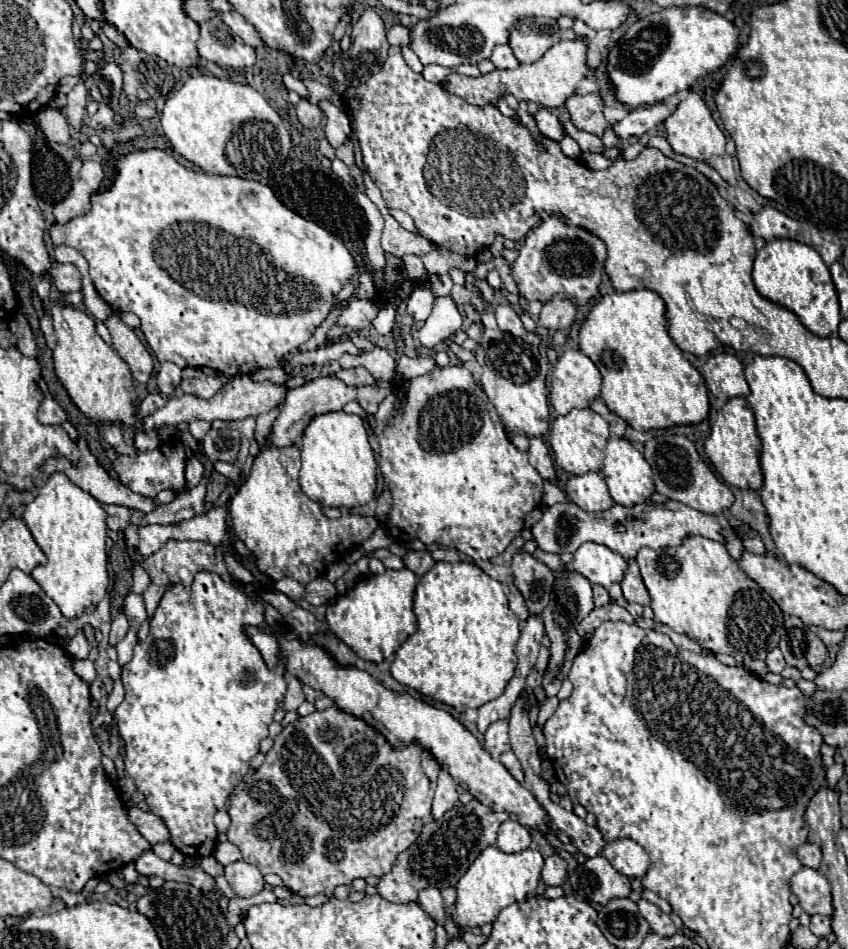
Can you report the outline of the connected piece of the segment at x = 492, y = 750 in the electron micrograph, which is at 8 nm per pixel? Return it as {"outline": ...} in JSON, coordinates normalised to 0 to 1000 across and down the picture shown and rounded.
{"outline":[[[586,759],[586,761],[581,761],[574,767],[570,786],[584,799],[591,797],[593,792],[603,790],[603,786],[600,786],[600,763],[598,763],[598,759]]]}

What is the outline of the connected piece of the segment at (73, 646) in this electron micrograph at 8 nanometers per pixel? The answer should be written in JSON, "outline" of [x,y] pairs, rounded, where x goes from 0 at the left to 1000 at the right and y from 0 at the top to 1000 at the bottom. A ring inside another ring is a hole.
{"outline":[[[91,664],[91,668],[79,674],[79,689],[81,689],[86,695],[103,693],[103,689],[105,689],[105,679],[103,679],[103,672],[100,672],[98,664]]]}

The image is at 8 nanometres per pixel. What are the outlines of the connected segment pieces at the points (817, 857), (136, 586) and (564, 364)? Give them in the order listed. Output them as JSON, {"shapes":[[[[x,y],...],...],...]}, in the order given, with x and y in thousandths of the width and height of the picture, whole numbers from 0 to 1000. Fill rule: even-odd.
{"shapes":[[[[952,887],[949,891],[945,891],[945,896],[940,896],[940,902],[942,902],[942,908],[947,913],[954,913],[954,915],[966,915],[968,910],[968,894],[963,889],[956,889]]],[[[159,601],[157,603],[157,620],[154,622],[166,628],[173,622],[173,617],[176,617],[176,607],[171,605],[171,601]]],[[[666,369],[652,388],[650,426],[657,436],[692,430],[709,413],[709,392],[685,369]]]]}

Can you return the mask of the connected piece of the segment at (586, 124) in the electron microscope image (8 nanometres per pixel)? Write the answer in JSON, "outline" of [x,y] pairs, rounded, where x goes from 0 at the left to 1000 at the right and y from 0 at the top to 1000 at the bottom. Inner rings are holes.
{"outline":[[[697,97],[688,101],[678,99],[666,107],[666,112],[673,120],[673,129],[683,137],[690,137],[711,145],[711,139],[718,135],[718,129],[711,122],[711,105],[706,97]]]}

